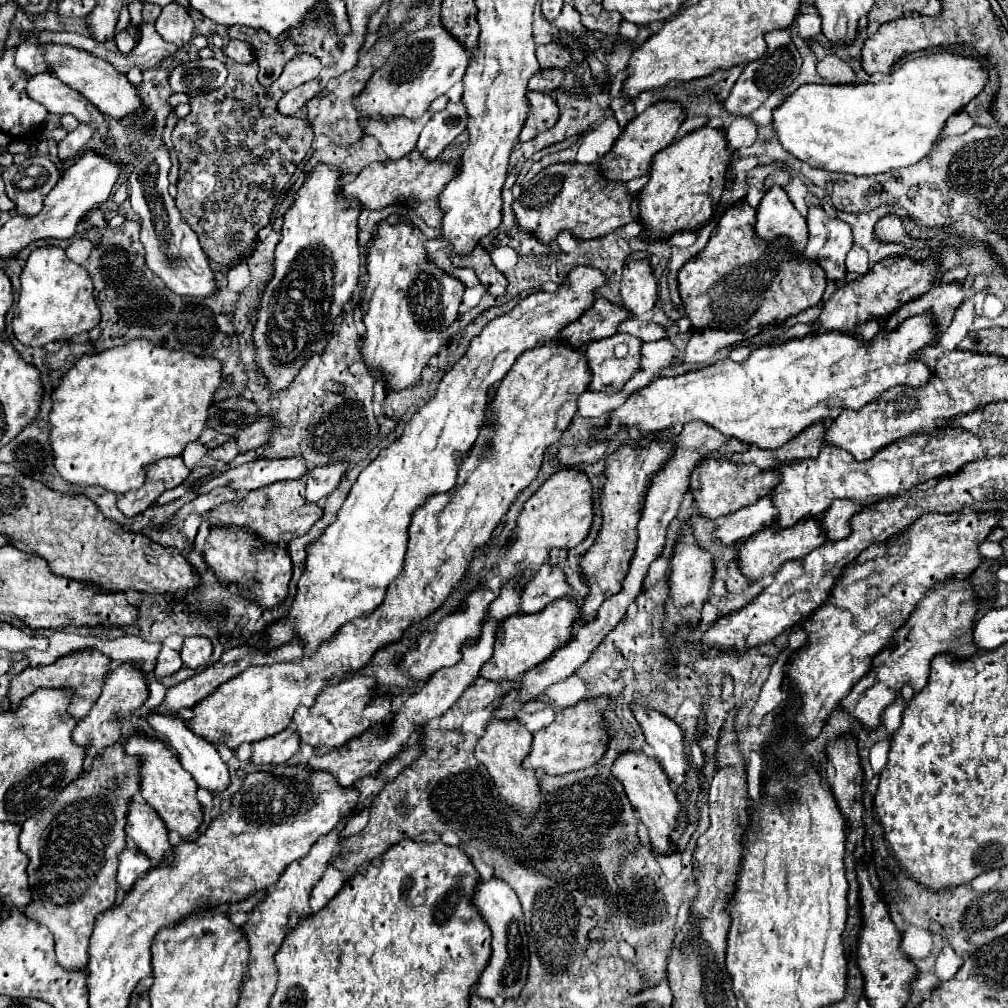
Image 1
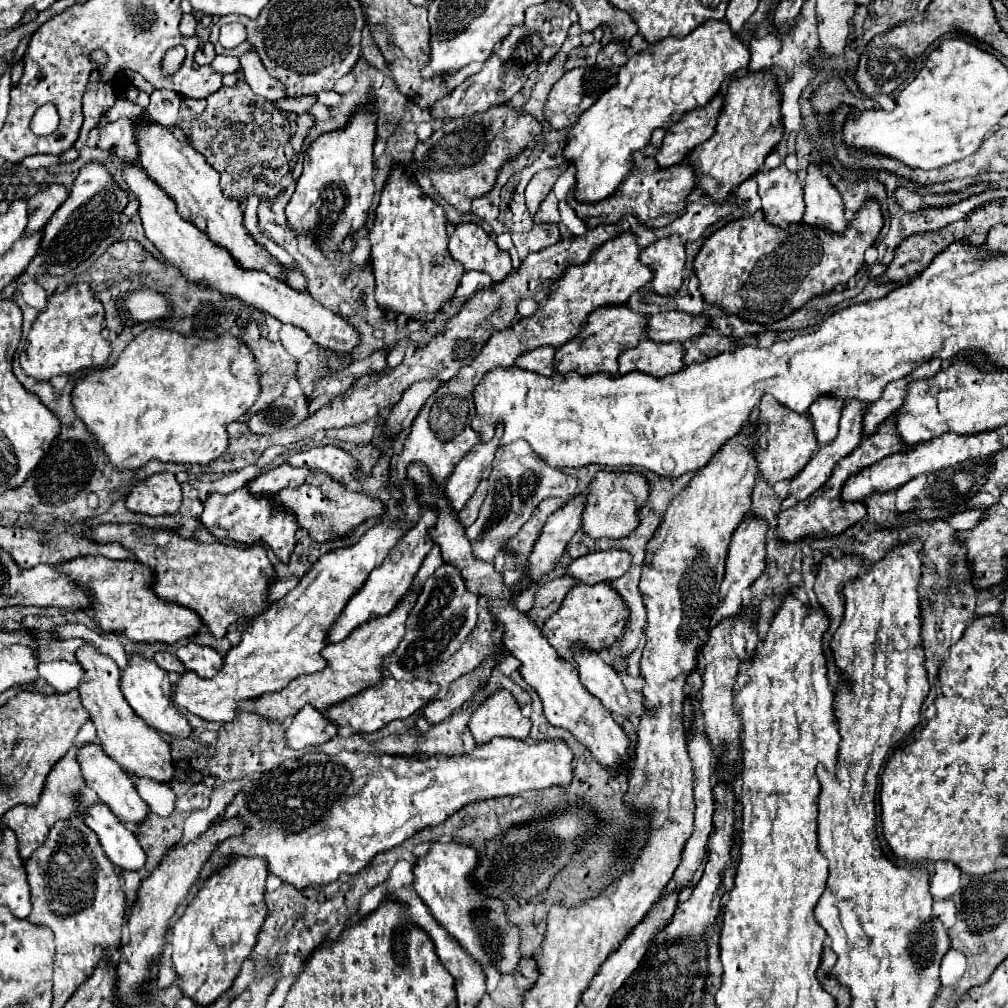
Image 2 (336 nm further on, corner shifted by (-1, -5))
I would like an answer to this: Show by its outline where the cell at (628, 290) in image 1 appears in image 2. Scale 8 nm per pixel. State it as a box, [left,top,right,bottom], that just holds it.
[639,236,685,296]

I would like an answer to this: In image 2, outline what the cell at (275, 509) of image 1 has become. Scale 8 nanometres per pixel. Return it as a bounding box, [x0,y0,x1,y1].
[273,470,385,542]

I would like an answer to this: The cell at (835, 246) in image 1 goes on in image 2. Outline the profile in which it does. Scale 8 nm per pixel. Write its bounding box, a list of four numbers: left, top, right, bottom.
[803,164,847,234]

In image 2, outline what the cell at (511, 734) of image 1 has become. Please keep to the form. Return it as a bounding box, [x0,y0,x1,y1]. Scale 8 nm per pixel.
[469,692,531,744]

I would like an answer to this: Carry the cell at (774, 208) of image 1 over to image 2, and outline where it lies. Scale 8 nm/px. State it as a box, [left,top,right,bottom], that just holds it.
[757,164,803,226]

